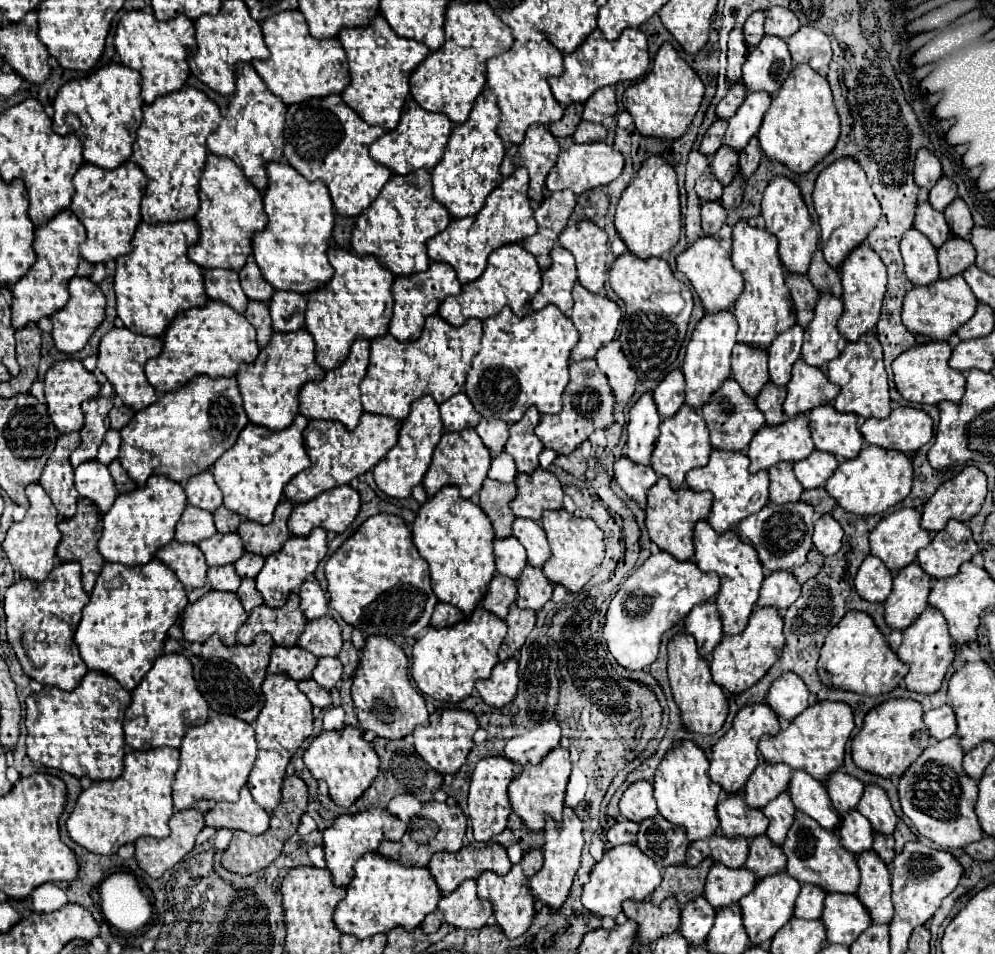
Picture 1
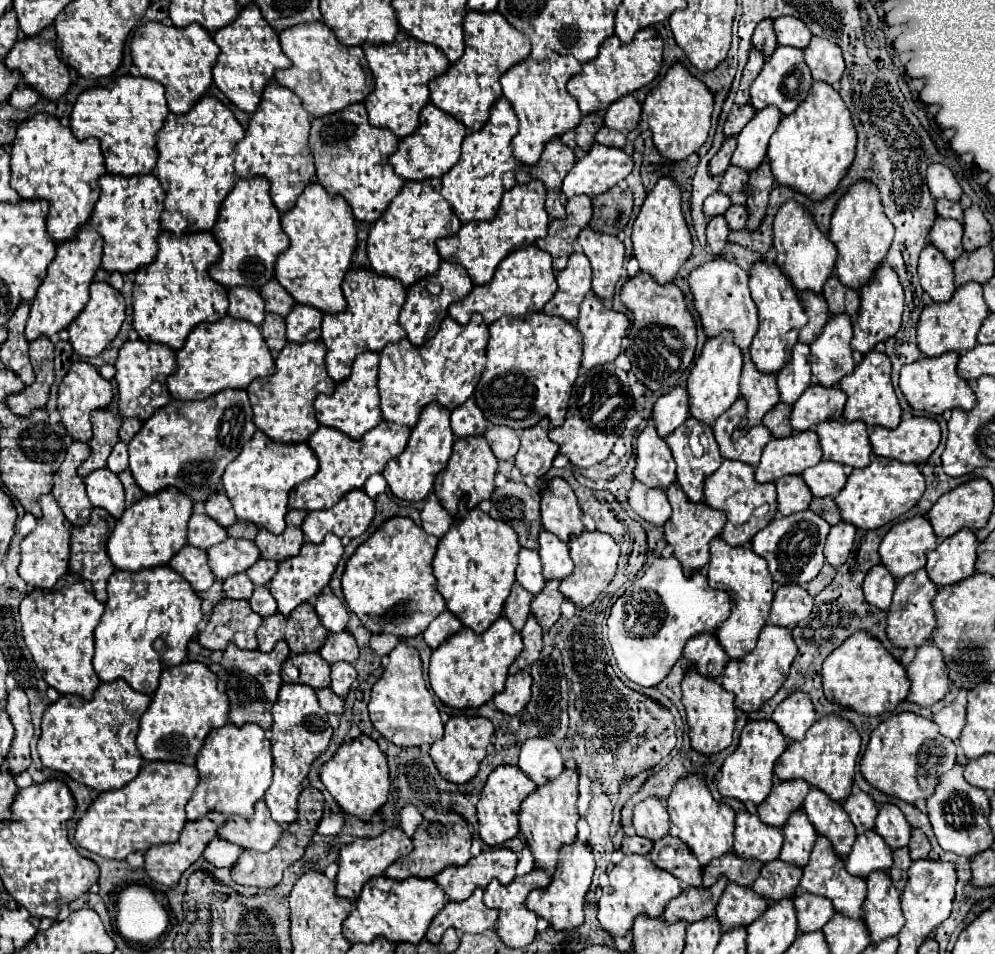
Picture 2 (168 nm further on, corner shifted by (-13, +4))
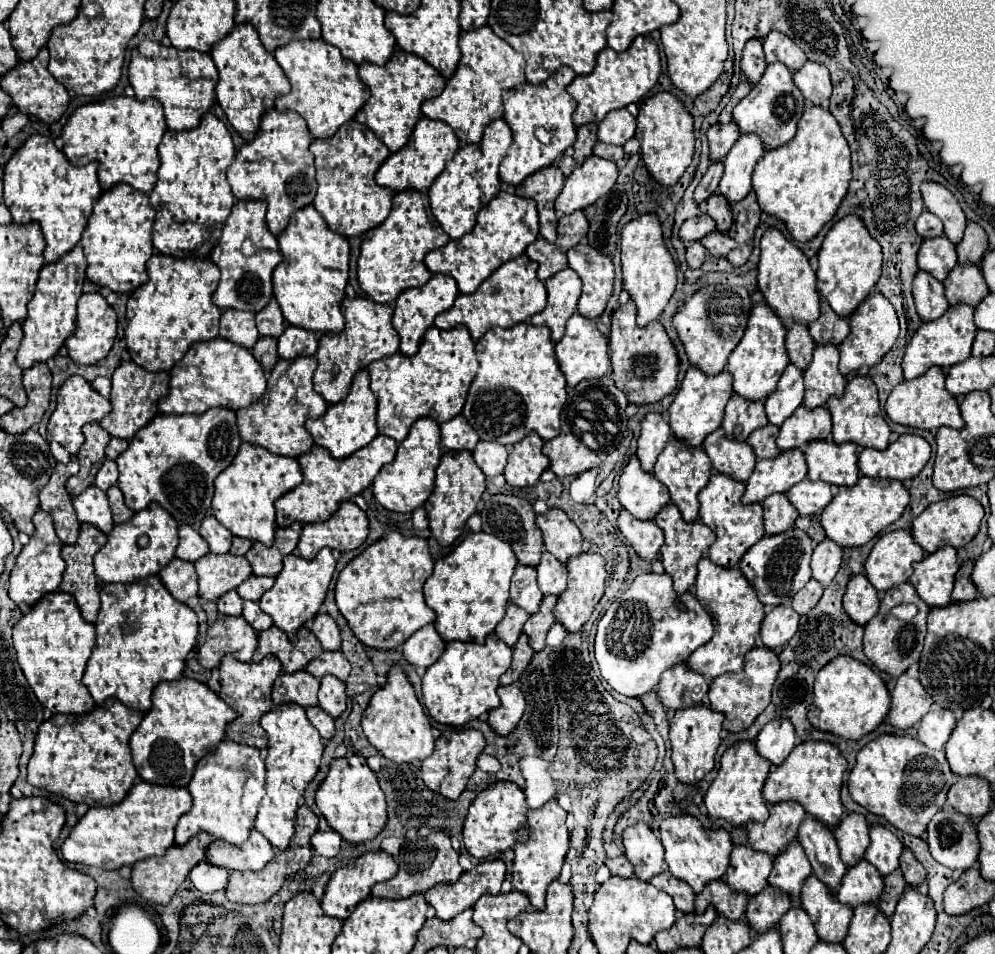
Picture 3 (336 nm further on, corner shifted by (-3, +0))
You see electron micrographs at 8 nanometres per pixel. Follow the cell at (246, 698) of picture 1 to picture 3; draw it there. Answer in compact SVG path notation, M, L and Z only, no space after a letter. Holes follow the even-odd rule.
M224 656L222 664L220 664L220 698L236 712L236 720L232 724L228 724L226 728L226 738L238 744L246 744L246 746L254 746L258 750L268 746L266 740L266 732L260 728L260 718L272 710L272 684L280 674L280 664L278 658L274 656L264 656L260 662L240 662L234 660L234 656Z

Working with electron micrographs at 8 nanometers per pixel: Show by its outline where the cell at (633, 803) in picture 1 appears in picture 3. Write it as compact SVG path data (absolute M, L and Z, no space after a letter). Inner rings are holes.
M634 824L624 830L624 856L634 866L634 876L650 882L650 878L666 870L664 848L658 836L646 824Z

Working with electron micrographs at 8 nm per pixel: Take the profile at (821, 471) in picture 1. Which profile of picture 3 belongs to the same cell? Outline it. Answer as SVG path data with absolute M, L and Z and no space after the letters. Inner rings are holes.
M802 480L788 490L788 500L800 516L818 516L830 504L832 498L832 486L822 482Z

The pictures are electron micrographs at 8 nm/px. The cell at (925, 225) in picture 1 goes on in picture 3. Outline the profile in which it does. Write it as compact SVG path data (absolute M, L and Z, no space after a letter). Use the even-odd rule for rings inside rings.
M944 236L922 242L920 252L918 252L920 270L944 282L954 266L956 266L956 246L952 246Z

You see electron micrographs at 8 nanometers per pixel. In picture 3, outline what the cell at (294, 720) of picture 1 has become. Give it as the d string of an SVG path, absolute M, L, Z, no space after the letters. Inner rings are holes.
M274 708L270 710L262 720L262 728L268 736L268 756L266 756L266 796L262 798L258 816L256 816L256 830L280 852L284 852L290 844L290 838L294 834L294 820L298 810L298 800L302 798L308 782L314 780L320 758L324 752L322 738L314 728L310 728L306 714L302 708Z

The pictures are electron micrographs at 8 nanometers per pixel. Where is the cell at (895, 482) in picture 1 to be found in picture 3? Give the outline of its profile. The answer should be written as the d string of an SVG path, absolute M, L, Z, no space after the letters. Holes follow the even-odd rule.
M862 476L856 486L838 488L838 494L820 514L820 524L826 532L826 538L842 548L864 546L902 516L908 500L910 496L904 484L894 484L892 480L866 480L866 476Z

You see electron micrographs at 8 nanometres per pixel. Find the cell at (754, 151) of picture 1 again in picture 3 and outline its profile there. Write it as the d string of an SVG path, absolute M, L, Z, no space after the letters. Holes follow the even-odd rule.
M750 194L746 196L746 200L742 200L742 204L734 204L732 208L734 214L734 224L732 230L728 232L728 236L732 240L736 240L736 248L726 256L730 260L730 264L734 268L744 266L750 252L752 252L752 242L754 242L754 230L760 222L760 208L756 202L756 196Z

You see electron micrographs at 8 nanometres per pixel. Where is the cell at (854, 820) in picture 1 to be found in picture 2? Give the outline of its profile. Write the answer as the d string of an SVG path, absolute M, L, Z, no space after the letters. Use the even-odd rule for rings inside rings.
M874 828L856 838L846 858L848 872L862 878L866 878L868 872L888 870L890 866L892 866L892 850L882 840L882 836L874 832Z

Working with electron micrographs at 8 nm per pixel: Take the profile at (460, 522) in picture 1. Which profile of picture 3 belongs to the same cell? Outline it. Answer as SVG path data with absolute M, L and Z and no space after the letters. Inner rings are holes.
M468 532L454 552L434 564L434 572L424 584L424 598L436 612L434 626L444 642L484 642L494 632L508 608L508 588L516 564L510 544L486 532Z

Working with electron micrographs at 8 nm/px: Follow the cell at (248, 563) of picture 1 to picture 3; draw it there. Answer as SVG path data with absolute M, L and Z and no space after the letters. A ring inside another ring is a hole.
M252 576L250 580L242 582L236 592L240 594L242 600L254 600L254 602L258 602L262 598L262 594L272 588L272 584L274 584L274 578L266 578L266 576L258 578L258 576Z

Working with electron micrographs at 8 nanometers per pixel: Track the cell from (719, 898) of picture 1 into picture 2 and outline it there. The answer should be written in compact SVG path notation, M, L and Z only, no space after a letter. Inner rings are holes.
M728 882L720 902L716 906L716 918L722 924L722 930L734 928L736 924L750 924L764 908L770 904L768 898L756 894L750 886L738 886L736 882Z

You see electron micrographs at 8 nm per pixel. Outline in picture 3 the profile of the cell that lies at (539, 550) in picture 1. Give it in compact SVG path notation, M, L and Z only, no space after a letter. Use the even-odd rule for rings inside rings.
M544 552L538 564L538 586L544 596L560 596L566 590L566 566Z

